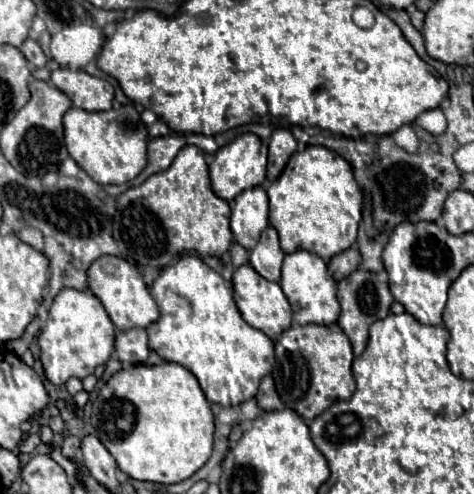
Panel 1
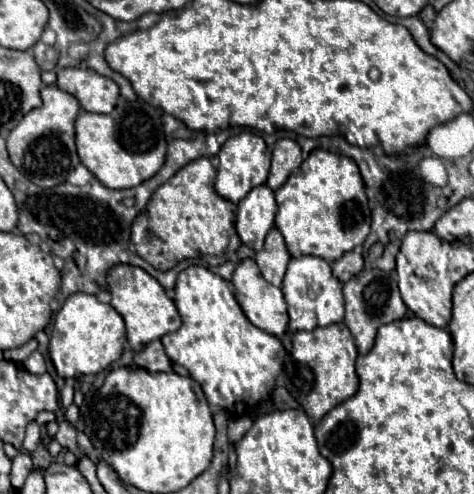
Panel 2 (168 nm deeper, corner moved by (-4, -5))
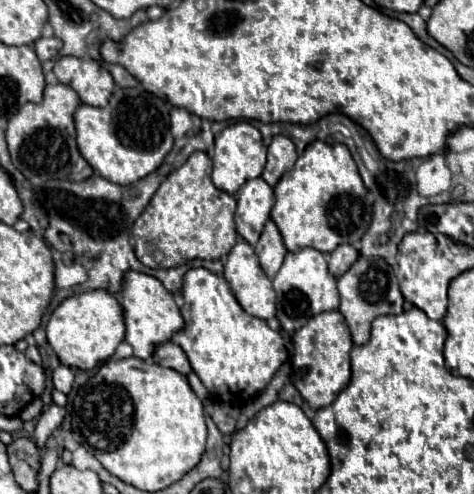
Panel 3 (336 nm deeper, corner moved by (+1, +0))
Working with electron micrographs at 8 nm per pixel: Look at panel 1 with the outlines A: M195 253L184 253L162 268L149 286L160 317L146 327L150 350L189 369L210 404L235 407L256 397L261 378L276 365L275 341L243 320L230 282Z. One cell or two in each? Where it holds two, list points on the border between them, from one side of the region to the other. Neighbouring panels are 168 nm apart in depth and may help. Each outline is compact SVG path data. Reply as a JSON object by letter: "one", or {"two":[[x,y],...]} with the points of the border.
{"A":"one"}

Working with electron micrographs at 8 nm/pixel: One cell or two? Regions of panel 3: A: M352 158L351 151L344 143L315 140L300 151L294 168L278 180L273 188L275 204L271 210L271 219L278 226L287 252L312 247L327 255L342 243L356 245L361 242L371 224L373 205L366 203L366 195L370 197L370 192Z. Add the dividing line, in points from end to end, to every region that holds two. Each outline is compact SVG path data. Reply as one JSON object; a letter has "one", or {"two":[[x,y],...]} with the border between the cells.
{"A":"one"}

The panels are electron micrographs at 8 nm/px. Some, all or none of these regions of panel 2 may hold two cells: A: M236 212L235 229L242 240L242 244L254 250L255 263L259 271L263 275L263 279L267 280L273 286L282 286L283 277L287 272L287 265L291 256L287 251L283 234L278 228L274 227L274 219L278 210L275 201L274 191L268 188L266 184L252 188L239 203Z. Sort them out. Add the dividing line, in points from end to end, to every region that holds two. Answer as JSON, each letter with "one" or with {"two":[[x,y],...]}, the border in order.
{"A":{"two":[[273,226],[266,234],[262,248],[255,252]]}}

